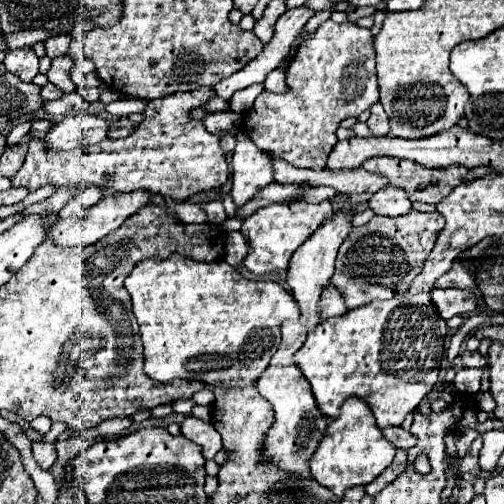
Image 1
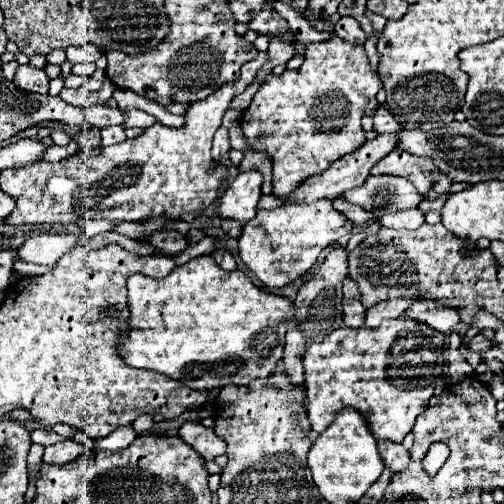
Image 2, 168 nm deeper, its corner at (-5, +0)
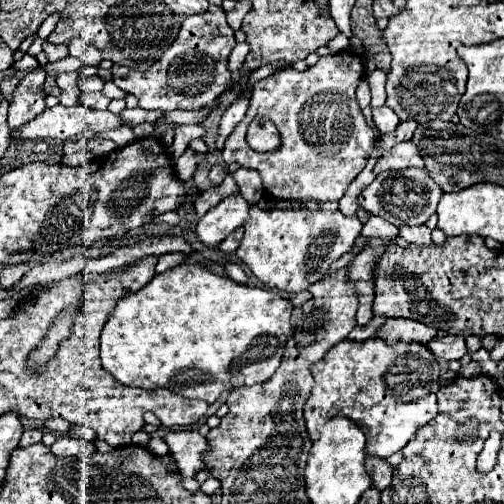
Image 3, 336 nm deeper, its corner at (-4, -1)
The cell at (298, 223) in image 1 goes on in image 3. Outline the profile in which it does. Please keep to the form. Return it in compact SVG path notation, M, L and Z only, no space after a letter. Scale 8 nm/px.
M252 205L250 217L244 223L244 239L240 241L236 255L266 287L298 293L322 279L322 275L328 273L328 267L352 249L354 237L358 237L360 231L362 223L358 217L346 217L340 211L264 211L258 205Z

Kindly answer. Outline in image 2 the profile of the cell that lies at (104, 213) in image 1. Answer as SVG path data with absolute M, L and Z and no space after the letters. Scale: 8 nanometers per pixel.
M75 232L37 234L25 240L25 244L19 248L19 258L25 262L53 266L65 252L69 252L79 242L81 242L81 234Z

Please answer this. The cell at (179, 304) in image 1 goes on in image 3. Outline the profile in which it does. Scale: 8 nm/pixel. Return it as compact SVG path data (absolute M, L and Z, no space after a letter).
M178 265L174 269L168 269L160 275L156 275L150 283L146 283L140 291L136 291L134 295L128 295L124 299L120 299L118 307L114 309L110 321L106 323L104 331L102 331L102 351L100 351L100 359L102 359L102 367L122 385L130 385L130 387L142 387L146 391L154 391L156 387L164 387L170 389L186 399L202 399L206 403L216 403L220 399L222 393L244 387L244 385L254 385L254 383L262 383L266 381L270 375L274 375L274 371L280 365L282 359L282 351L286 341L294 335L292 333L292 325L290 325L290 313L292 313L292 305L290 301L282 299L276 291L270 289L260 289L260 287L248 287L248 285L238 285L232 279L220 277L210 273L206 267L200 265Z

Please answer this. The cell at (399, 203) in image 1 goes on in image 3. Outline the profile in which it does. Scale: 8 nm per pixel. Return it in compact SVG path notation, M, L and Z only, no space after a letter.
M426 225L402 227L400 237L406 239L408 243L414 243L414 245L430 245L430 229Z

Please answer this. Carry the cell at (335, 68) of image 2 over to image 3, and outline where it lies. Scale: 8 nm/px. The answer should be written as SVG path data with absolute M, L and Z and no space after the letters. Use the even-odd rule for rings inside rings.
M344 51L338 55L320 57L320 61L314 67L302 73L296 69L282 69L258 81L252 89L252 99L246 117L234 127L234 131L226 139L226 147L222 151L224 163L238 163L240 167L258 171L264 183L264 191L276 199L298 199L298 201L314 201L314 203L340 201L348 185L366 167L366 161L374 147L372 141L374 131L366 125L362 109L358 107L354 97L356 85L362 79L362 75L364 75L362 59ZM256 115L270 115L270 121L276 125L280 133L280 149L272 153L258 153L250 149L250 145L244 139L244 131Z

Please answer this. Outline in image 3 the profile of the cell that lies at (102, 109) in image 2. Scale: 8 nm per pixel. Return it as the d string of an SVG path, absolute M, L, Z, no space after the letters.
M136 107L136 109L126 109L126 111L122 111L120 113L122 115L122 119L124 121L128 121L128 125L130 127L134 127L134 125L140 125L140 123L156 123L158 119L162 119L166 113L164 111L146 111L146 109L142 109L142 107Z

